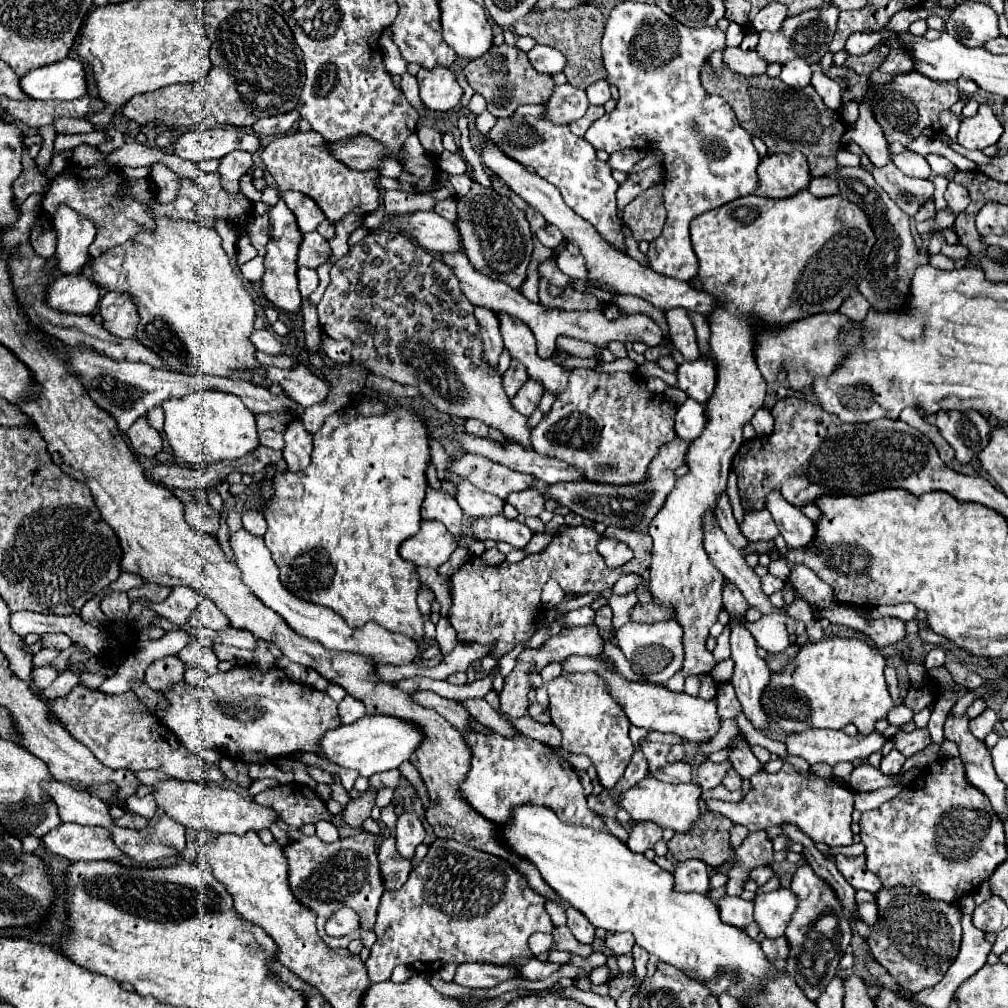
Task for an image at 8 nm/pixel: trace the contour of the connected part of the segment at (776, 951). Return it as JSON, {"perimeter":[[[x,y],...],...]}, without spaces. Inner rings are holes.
{"perimeter":[[[784,936],[774,938],[774,940],[764,938],[764,940],[760,942],[760,946],[762,946],[764,954],[768,954],[768,958],[772,958],[772,960],[776,960],[776,962],[786,960],[788,954],[790,954],[790,944],[788,944],[788,940],[786,940]]]}

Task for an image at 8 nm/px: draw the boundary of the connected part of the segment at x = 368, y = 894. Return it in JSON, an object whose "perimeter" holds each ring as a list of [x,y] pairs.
{"perimeter":[[[356,832],[354,836],[340,838],[338,842],[322,842],[318,836],[308,836],[304,840],[292,842],[290,846],[284,848],[284,854],[290,862],[290,886],[308,906],[310,910],[316,910],[316,926],[318,934],[328,942],[328,934],[324,930],[324,924],[338,912],[340,908],[348,906],[360,916],[360,928],[348,936],[336,938],[332,942],[334,948],[346,948],[350,940],[358,938],[362,932],[374,930],[376,924],[376,908],[380,902],[380,896],[384,892],[384,878],[380,874],[380,862],[378,862],[378,834],[370,832]]]}

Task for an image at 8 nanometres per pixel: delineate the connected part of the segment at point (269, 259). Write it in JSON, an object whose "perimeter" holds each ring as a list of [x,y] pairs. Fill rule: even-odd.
{"perimeter":[[[280,200],[272,210],[270,210],[270,222],[272,222],[272,230],[270,230],[270,240],[266,244],[266,256],[264,256],[264,266],[266,272],[262,276],[262,292],[264,296],[280,310],[284,312],[296,312],[302,304],[300,292],[298,292],[298,266],[296,266],[296,258],[298,258],[298,248],[302,242],[302,232],[296,224],[296,218],[292,214],[292,210],[286,206],[284,200]]]}

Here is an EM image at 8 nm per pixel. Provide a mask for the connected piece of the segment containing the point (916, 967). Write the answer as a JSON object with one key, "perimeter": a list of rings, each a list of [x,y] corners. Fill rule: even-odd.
{"perimeter":[[[882,888],[876,898],[880,902],[880,918],[868,936],[874,958],[898,980],[898,984],[912,990],[912,994],[938,984],[960,952],[962,914],[944,900],[932,900],[920,894],[920,890]]]}

